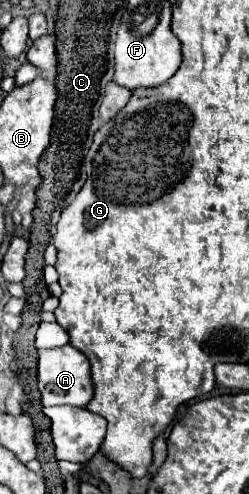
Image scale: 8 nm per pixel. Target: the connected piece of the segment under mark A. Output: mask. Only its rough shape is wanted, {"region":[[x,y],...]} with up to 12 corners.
{"region":[[76,348],[38,350],[44,406],[86,408],[90,362]]}

